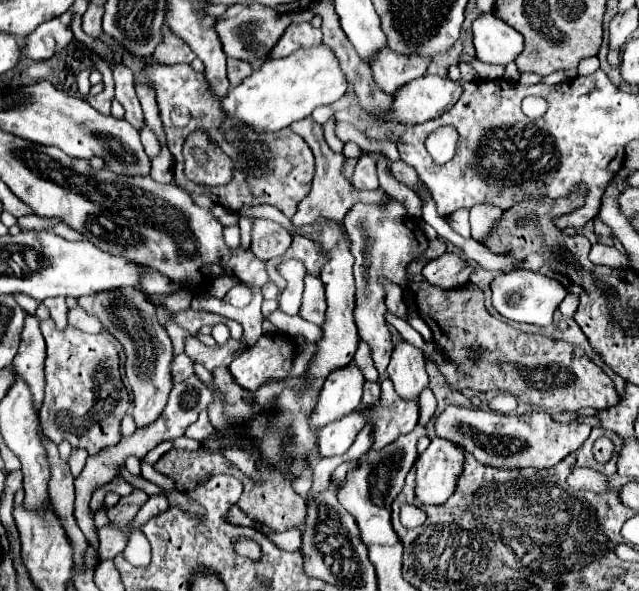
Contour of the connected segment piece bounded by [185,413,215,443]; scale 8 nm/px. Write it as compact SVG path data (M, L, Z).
M199 413L199 419L187 427L187 437L193 437L197 439L199 443L203 441L211 441L211 437L215 437L215 427L209 423L207 415L205 413Z

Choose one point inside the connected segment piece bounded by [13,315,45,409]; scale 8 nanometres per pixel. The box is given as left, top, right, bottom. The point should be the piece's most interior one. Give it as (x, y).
(29, 361)

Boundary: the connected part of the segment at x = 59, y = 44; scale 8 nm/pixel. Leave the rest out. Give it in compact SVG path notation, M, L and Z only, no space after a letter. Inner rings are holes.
M71 11L41 23L33 33L29 33L23 39L21 57L43 61L43 59L51 59L55 53L63 51L73 41L69 23L71 23Z

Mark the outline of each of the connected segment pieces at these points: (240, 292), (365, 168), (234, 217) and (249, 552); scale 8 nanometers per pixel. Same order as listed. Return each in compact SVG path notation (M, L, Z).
M239 283L239 285L235 285L235 287L225 295L225 301L231 303L233 307L245 307L245 305L249 305L251 297L253 297L253 293L251 293L249 285Z
M361 157L357 161L351 185L355 189L377 189L379 187L377 171L375 171L375 161L371 157Z
M215 205L213 209L211 209L211 213L217 217L217 221L221 223L221 225L237 225L237 221L239 221L239 215L235 213L235 211L229 211L229 209L223 209L221 205Z
M243 539L243 543L239 545L239 551L241 551L241 555L245 555L249 559L259 559L261 557L259 545L255 541L251 541L251 539Z

